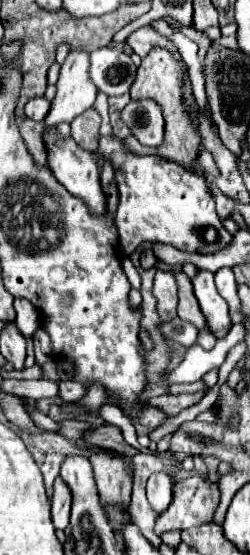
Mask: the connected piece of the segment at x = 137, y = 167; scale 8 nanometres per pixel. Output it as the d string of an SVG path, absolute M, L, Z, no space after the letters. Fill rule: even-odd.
M100 136L96 154L112 162L116 170L120 204L114 220L120 234L120 250L126 256L136 252L144 242L162 242L186 252L204 254L216 252L230 244L232 236L222 228L222 222L214 210L214 198L202 178L160 156L138 156L128 152L124 140L116 136Z

